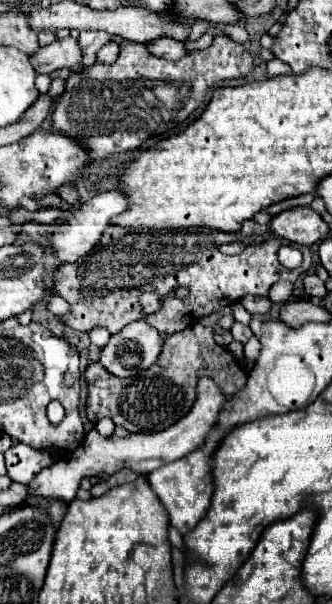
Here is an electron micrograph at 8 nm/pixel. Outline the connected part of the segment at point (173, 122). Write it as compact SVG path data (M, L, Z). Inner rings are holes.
M218 33L208 49L192 51L190 57L182 57L178 61L156 57L142 43L124 41L120 45L120 55L116 63L112 65L94 63L90 67L82 67L80 71L72 73L66 79L66 89L52 113L52 127L62 133L70 133L70 137L78 137L78 141L84 141L84 145L90 147L90 161L104 159L106 155L134 151L140 149L140 145L146 139L162 135L164 131L170 131L178 127L182 121L186 121L204 103L204 97L210 87L226 79L246 77L248 73L252 73L252 69L254 57L246 51L244 45L234 43L224 33Z

